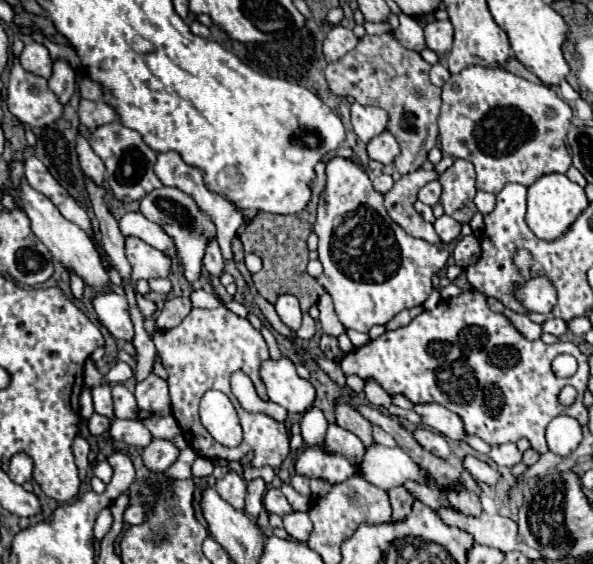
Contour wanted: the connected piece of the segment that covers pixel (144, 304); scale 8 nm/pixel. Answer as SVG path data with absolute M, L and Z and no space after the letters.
M130 282L130 286L132 286L136 292L136 301L143 316L152 317L157 310L156 304L151 300L149 301L145 296L137 292L135 282Z

